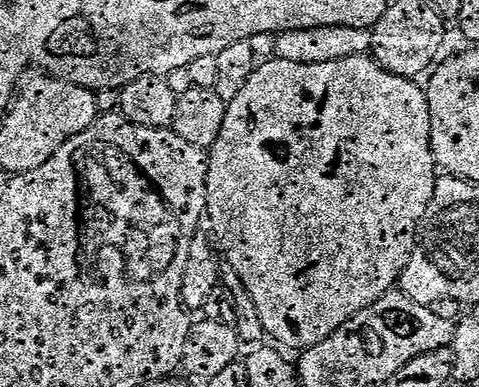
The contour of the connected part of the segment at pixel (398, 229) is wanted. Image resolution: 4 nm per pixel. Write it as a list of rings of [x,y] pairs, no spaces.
[[[372,56],[341,59],[342,57],[317,64],[270,59],[266,65],[258,64],[244,78],[233,101],[231,97],[226,104],[225,118],[215,133],[217,142],[214,143],[213,150],[210,148],[207,153],[209,170],[205,211],[208,224],[209,221],[213,224],[213,233],[225,252],[224,260],[239,271],[240,278],[246,284],[247,291],[258,308],[262,330],[266,334],[269,332],[278,341],[274,342],[286,350],[304,351],[313,348],[321,335],[317,333],[325,329],[325,321],[349,317],[352,313],[367,308],[372,301],[380,302],[381,296],[396,286],[393,284],[396,283],[401,268],[406,268],[410,254],[409,237],[418,236],[423,225],[421,220],[424,219],[425,212],[430,212],[435,189],[438,187],[437,162],[431,151],[431,111],[429,100],[425,98],[425,89],[417,86],[416,80],[388,73]]]

